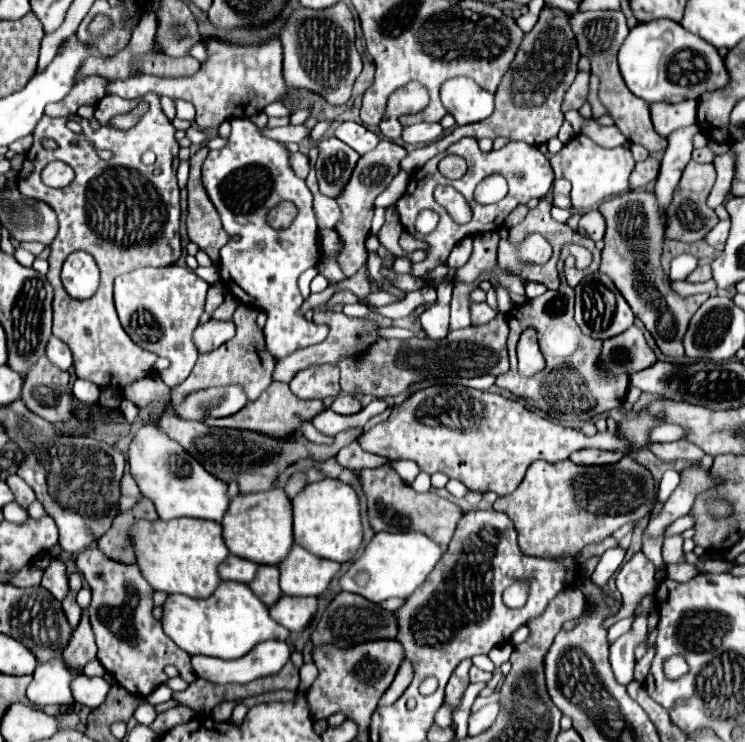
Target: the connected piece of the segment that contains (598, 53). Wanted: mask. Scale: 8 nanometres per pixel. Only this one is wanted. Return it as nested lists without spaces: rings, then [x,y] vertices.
[[[612,10],[586,12],[586,20],[572,20],[572,28],[574,28],[576,40],[578,40],[580,52],[584,54],[584,50],[586,50],[586,54],[592,62],[592,74],[596,74],[600,78],[600,100],[608,108],[610,116],[614,118],[614,124],[622,130],[622,134],[630,142],[642,144],[650,154],[664,150],[666,148],[666,138],[662,138],[654,130],[652,120],[650,120],[648,104],[628,90],[628,86],[626,86],[626,82],[624,82],[624,78],[618,70],[616,54],[618,54],[622,42],[626,40],[626,36],[628,36],[628,26],[626,26],[624,14],[620,10],[616,10],[616,12],[612,12]]]

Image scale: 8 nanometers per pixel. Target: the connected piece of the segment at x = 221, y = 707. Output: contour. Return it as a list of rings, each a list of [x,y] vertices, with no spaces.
[[[220,702],[214,710],[212,710],[212,718],[216,722],[228,722],[230,716],[232,716],[232,710],[234,710],[234,702]]]

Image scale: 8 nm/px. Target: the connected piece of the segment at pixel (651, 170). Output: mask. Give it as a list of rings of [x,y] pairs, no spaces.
[[[648,156],[644,162],[638,162],[638,164],[634,166],[632,176],[630,176],[632,188],[642,188],[642,186],[646,186],[648,182],[656,180],[658,168],[660,168],[660,162],[658,162],[656,158],[652,158],[652,156]]]

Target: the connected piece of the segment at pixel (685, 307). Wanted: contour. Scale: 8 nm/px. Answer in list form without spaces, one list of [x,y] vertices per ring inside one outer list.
[[[630,190],[616,198],[604,200],[598,210],[606,218],[606,246],[602,250],[600,270],[614,280],[632,312],[644,322],[646,330],[656,340],[662,354],[670,358],[684,358],[686,354],[682,340],[688,330],[690,318],[710,294],[680,298],[670,290],[670,280],[660,268],[664,228],[662,220],[658,218],[658,202],[654,200],[654,194],[646,190]]]

